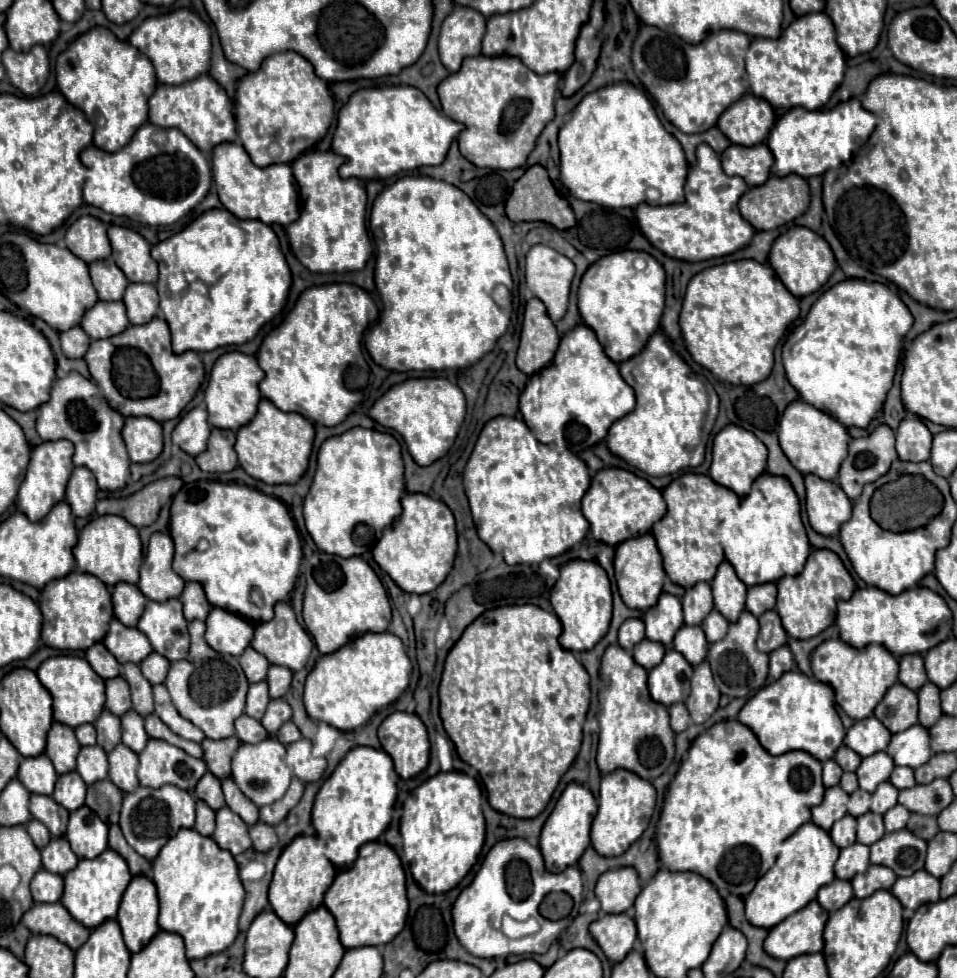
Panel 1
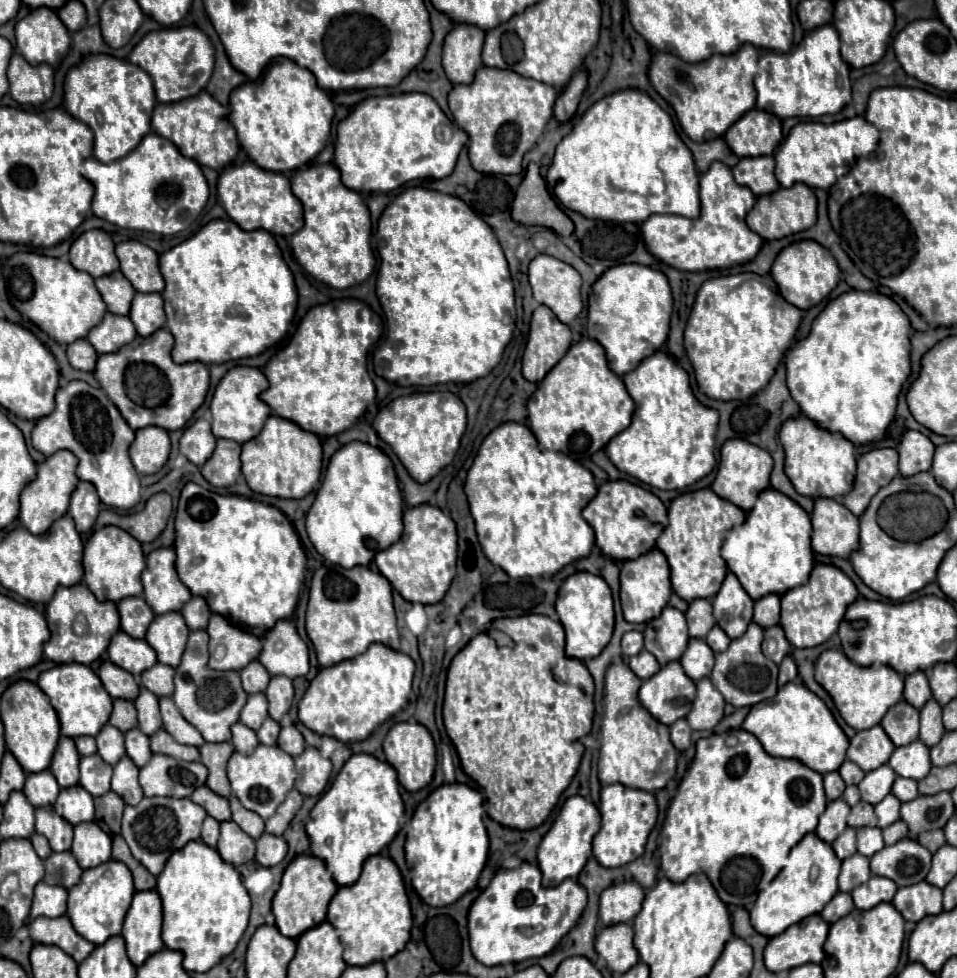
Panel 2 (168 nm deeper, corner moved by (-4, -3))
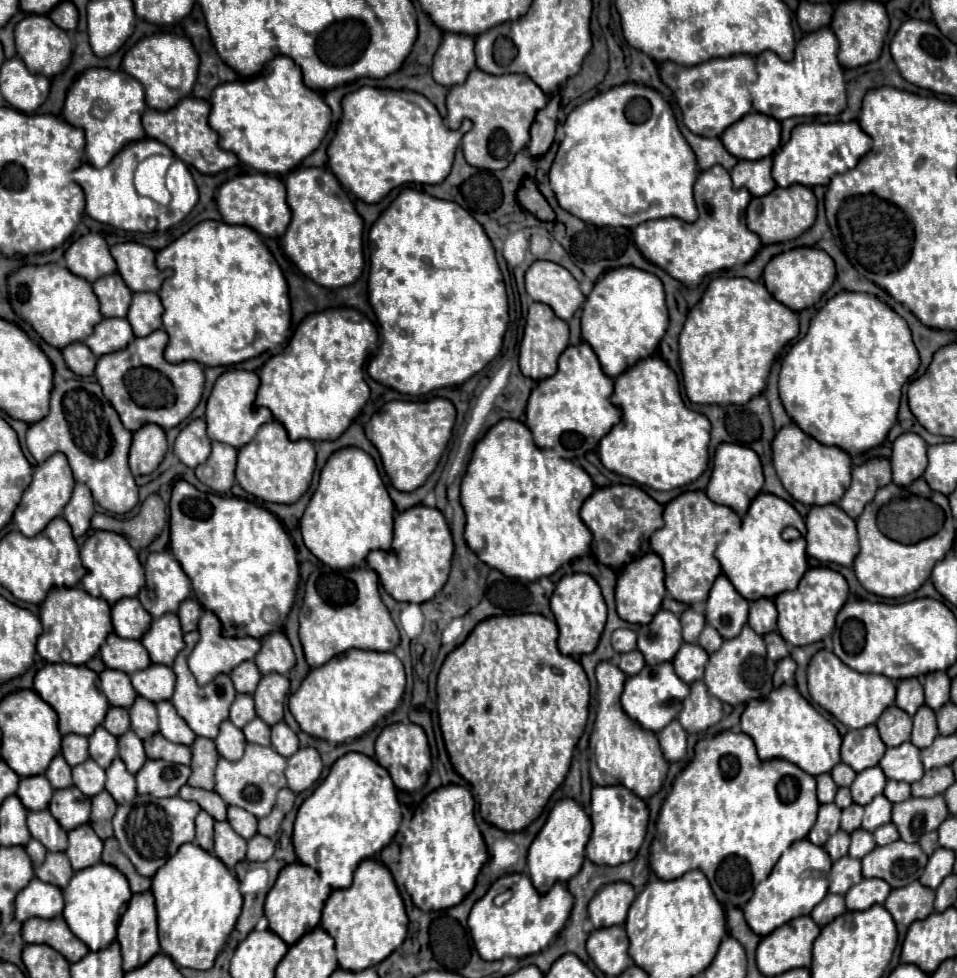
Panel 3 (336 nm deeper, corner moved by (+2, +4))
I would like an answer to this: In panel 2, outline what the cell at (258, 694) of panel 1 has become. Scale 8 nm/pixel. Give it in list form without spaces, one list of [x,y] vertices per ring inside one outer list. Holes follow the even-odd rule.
[[[264,693],[248,695],[248,701],[240,711],[240,723],[258,731],[258,727],[262,725],[262,721],[266,717],[268,717],[268,701],[266,701]]]

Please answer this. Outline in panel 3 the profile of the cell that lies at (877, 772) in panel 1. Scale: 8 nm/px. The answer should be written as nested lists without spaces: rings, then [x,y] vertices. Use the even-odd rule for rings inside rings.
[[[872,766],[872,768],[866,768],[864,772],[856,774],[856,780],[852,782],[850,790],[852,790],[854,802],[866,806],[874,796],[882,794],[884,786],[886,786],[886,776],[884,776],[882,768]]]

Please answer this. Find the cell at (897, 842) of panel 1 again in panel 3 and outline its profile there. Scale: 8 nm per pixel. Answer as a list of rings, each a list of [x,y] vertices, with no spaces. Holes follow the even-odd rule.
[[[896,840],[886,846],[876,846],[862,858],[864,878],[882,878],[892,888],[916,882],[926,866],[928,856],[918,844]]]

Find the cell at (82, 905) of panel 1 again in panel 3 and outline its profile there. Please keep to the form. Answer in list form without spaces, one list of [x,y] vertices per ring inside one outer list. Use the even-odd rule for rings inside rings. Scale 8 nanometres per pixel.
[[[98,862],[92,868],[78,870],[62,892],[66,904],[62,916],[66,924],[80,940],[84,940],[84,944],[88,944],[92,952],[96,952],[96,948],[104,948],[104,944],[110,944],[116,938],[116,924],[128,906],[128,900],[132,898],[128,880],[124,880],[124,874],[116,866]]]

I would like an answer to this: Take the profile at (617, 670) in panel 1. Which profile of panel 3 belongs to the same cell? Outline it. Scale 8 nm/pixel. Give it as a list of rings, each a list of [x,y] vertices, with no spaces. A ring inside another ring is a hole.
[[[600,662],[596,666],[596,678],[600,704],[590,738],[590,778],[594,784],[624,784],[628,790],[636,792],[636,796],[648,800],[660,790],[668,774],[668,760],[664,758],[656,734],[632,720],[620,704],[626,674],[612,662]]]

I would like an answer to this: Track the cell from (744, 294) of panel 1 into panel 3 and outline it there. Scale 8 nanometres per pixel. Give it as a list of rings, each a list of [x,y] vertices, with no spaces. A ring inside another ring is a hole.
[[[714,278],[700,302],[688,312],[684,328],[680,332],[680,366],[686,396],[696,404],[746,404],[752,396],[760,394],[766,386],[766,378],[776,354],[798,336],[800,324],[796,312],[780,304],[764,288],[764,284],[750,278]]]

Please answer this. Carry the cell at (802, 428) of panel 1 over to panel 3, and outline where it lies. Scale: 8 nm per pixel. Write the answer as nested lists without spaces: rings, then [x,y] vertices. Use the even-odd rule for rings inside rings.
[[[788,424],[778,430],[778,440],[772,442],[772,460],[782,486],[802,504],[836,504],[850,484],[852,462],[838,446],[820,444],[816,438],[804,434],[798,424]]]

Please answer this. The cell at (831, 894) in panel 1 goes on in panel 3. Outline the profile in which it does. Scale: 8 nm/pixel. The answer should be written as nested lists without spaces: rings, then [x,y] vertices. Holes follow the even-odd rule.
[[[826,894],[824,900],[812,910],[812,918],[816,920],[816,924],[824,926],[828,922],[832,922],[836,916],[846,912],[846,904],[844,904],[844,896],[842,894]]]

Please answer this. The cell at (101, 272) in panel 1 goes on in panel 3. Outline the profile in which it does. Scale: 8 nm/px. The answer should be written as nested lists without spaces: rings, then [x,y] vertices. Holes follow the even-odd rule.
[[[118,272],[106,274],[100,280],[96,280],[94,284],[94,292],[100,300],[100,312],[108,318],[108,316],[116,316],[116,318],[124,318],[128,312],[128,304],[132,300],[132,290],[124,284],[122,276]]]

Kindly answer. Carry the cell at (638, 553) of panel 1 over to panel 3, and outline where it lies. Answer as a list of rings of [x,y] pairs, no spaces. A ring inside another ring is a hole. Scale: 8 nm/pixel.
[[[648,552],[642,558],[626,564],[618,570],[618,584],[616,584],[616,610],[618,616],[632,624],[648,624],[652,616],[660,610],[664,598],[664,564],[658,554]]]

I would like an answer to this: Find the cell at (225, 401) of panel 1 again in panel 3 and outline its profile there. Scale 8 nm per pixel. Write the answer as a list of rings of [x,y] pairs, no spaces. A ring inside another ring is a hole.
[[[228,370],[218,376],[210,392],[210,398],[206,402],[206,424],[208,424],[210,440],[218,440],[234,448],[242,448],[244,444],[248,444],[248,440],[252,440],[252,436],[258,432],[262,424],[274,418],[268,408],[256,406],[258,384],[260,384],[258,374],[248,370]]]

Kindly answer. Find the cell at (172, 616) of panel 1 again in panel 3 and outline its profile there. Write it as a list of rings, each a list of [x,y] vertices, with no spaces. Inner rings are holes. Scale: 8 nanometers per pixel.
[[[168,612],[168,614],[152,620],[150,628],[144,632],[140,642],[148,650],[150,660],[154,664],[168,664],[168,666],[172,666],[174,658],[184,648],[182,634],[184,632],[180,628],[178,616]]]

